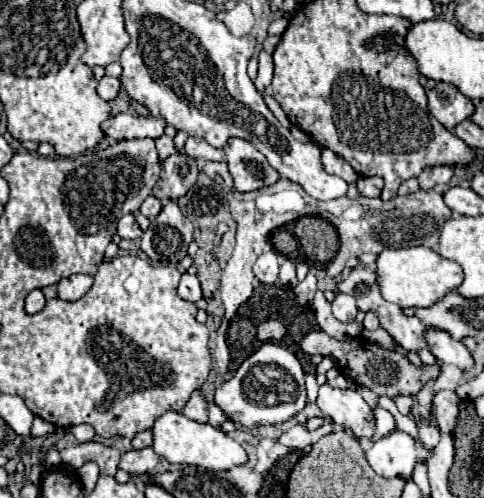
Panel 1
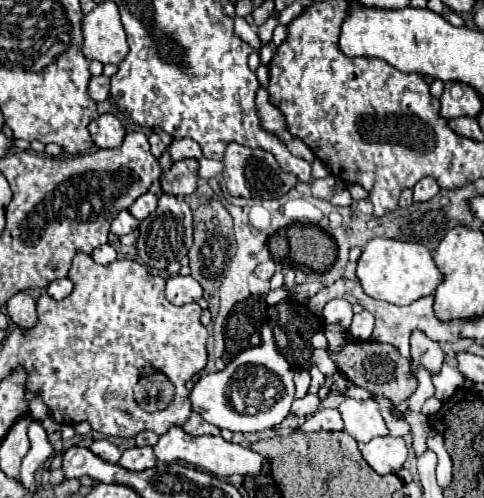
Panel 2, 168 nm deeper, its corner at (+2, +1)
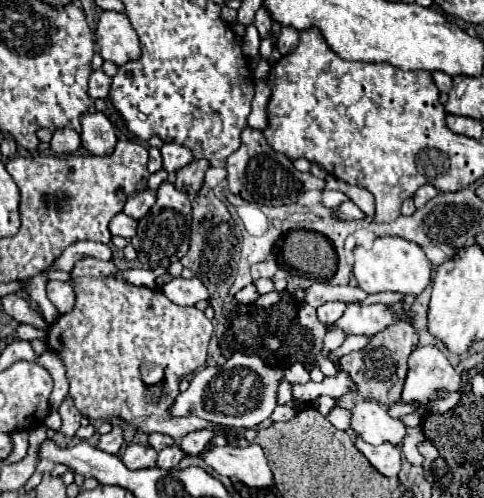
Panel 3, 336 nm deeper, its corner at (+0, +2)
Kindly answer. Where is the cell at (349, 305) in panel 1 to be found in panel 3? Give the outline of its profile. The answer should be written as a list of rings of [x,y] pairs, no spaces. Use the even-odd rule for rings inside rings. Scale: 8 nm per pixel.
[[[335,301],[335,303],[323,303],[317,309],[317,317],[319,317],[319,321],[323,325],[329,325],[329,323],[337,321],[343,315],[343,311],[345,311],[345,303],[339,303],[339,301]]]

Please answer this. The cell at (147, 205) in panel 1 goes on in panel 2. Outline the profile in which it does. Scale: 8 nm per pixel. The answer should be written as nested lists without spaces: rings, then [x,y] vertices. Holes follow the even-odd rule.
[[[147,192],[147,194],[139,196],[139,198],[131,204],[129,212],[131,212],[137,220],[143,220],[143,218],[147,218],[155,208],[157,208],[157,196],[155,196],[153,192]]]

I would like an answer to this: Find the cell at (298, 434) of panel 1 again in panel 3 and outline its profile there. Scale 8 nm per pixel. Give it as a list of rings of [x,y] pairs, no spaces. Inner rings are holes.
[[[335,407],[327,419],[341,431],[347,431],[351,427],[351,411],[349,409],[343,409],[343,407]]]

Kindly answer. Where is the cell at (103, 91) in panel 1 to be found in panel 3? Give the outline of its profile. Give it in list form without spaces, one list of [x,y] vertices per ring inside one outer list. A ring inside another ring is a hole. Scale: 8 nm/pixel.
[[[101,69],[93,71],[89,77],[89,97],[91,99],[99,99],[99,97],[107,97],[111,87],[111,77],[105,75]]]

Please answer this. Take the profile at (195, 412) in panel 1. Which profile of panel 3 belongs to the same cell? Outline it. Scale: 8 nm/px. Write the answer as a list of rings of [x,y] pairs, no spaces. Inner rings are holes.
[[[203,429],[203,431],[193,431],[189,435],[185,435],[179,443],[179,449],[183,449],[185,455],[191,455],[191,457],[197,457],[203,453],[205,445],[209,443],[211,437],[215,437],[217,433],[213,429]]]

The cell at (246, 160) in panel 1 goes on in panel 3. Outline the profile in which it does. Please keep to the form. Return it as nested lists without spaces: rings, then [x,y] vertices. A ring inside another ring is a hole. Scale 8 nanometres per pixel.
[[[245,127],[241,133],[241,147],[227,157],[227,183],[229,191],[243,197],[245,201],[259,205],[291,205],[297,197],[309,189],[323,189],[325,181],[313,177],[311,173],[301,173],[293,167],[291,159],[269,147],[259,129]]]

